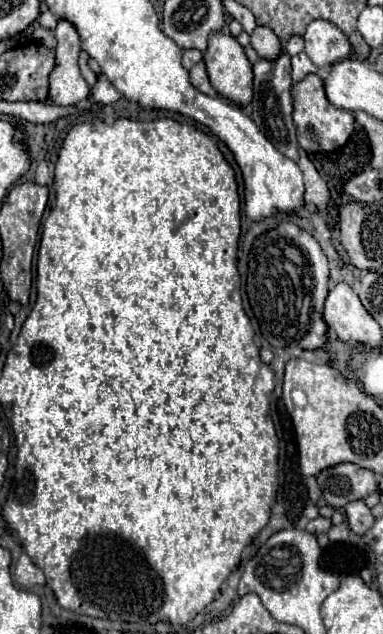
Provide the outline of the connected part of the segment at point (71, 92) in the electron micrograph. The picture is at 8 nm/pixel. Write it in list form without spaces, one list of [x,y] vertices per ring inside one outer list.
[[[60,20],[56,30],[58,38],[56,46],[56,66],[50,74],[50,96],[46,104],[56,106],[70,106],[84,100],[90,92],[90,86],[80,74],[78,68],[78,54],[80,54],[80,36],[72,22]]]

